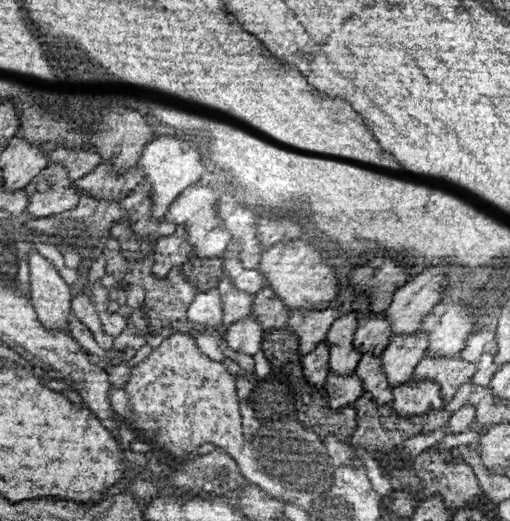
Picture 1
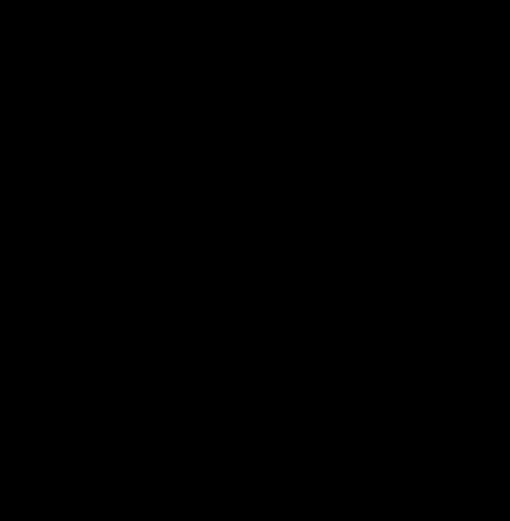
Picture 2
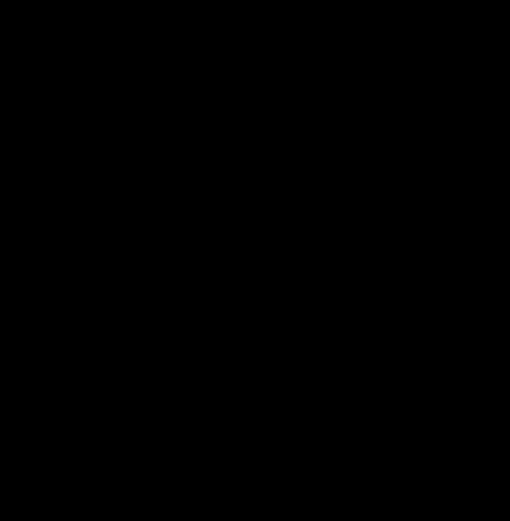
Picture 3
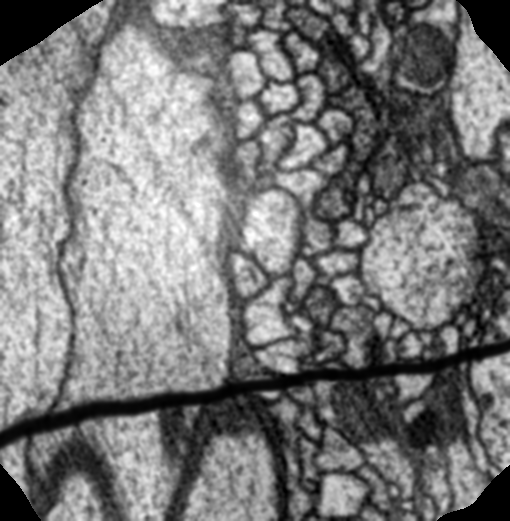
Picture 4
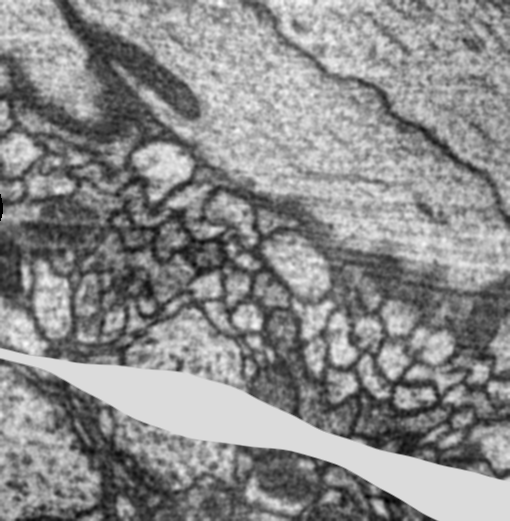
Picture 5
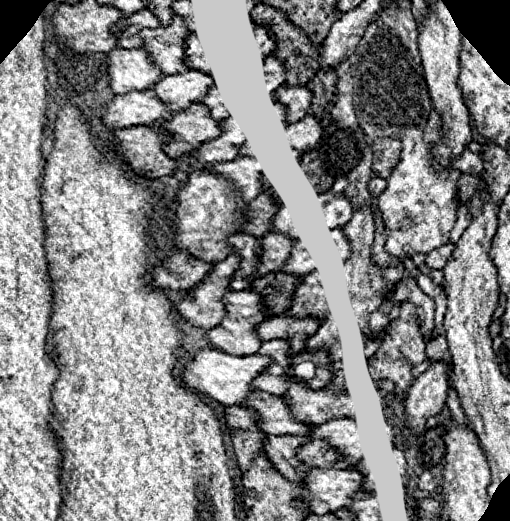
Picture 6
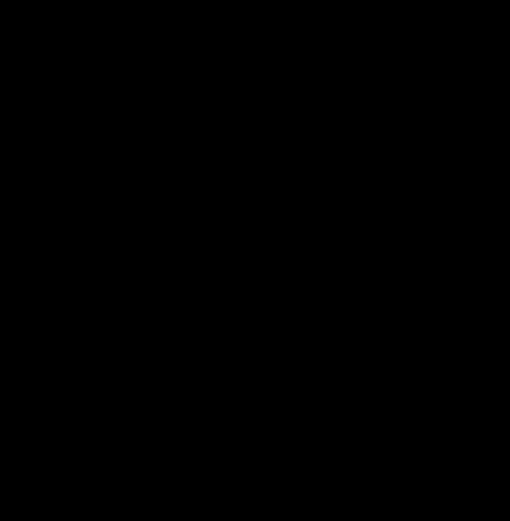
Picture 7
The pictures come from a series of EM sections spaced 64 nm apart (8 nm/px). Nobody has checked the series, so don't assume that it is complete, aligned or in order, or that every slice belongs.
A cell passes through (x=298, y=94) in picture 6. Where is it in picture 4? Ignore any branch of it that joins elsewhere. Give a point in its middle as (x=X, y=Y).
(x=336, y=124)

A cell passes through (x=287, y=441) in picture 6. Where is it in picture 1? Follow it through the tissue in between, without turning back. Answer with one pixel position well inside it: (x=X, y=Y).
(x=80, y=163)

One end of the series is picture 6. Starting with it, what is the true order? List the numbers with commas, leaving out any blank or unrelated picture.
6, 1, 5, 4

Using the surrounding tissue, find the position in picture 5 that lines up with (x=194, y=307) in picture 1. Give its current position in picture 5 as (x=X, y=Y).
(x=200, y=282)

